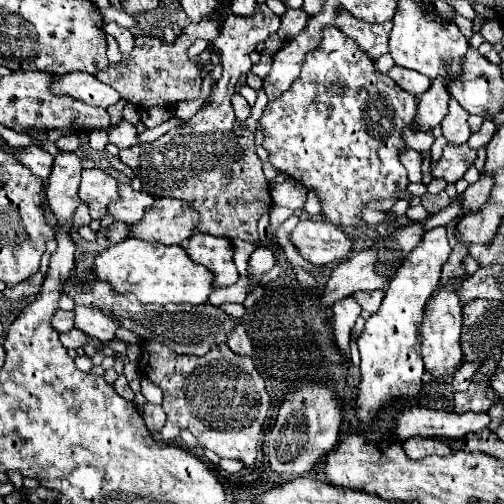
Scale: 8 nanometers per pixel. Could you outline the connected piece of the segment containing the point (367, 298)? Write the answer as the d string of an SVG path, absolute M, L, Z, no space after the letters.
M375 290L375 292L371 292L371 294L365 294L365 292L353 294L353 298L357 300L357 304L359 304L365 312L369 312L369 314L375 314L375 312L379 310L383 296L385 296L383 290Z

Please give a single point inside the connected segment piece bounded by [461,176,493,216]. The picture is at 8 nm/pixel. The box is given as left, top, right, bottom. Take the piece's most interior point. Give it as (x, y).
(474, 196)

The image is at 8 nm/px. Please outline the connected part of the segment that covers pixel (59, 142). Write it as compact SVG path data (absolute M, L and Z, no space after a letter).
M59 136L53 144L55 144L59 150L69 150L69 152L77 152L79 146L81 146L77 136Z

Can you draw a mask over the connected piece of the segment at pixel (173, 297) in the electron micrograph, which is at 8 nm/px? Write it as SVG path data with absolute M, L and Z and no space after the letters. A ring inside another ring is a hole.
M127 238L95 258L95 274L119 292L131 292L141 304L205 304L213 290L213 272L189 258L183 246L165 246Z

